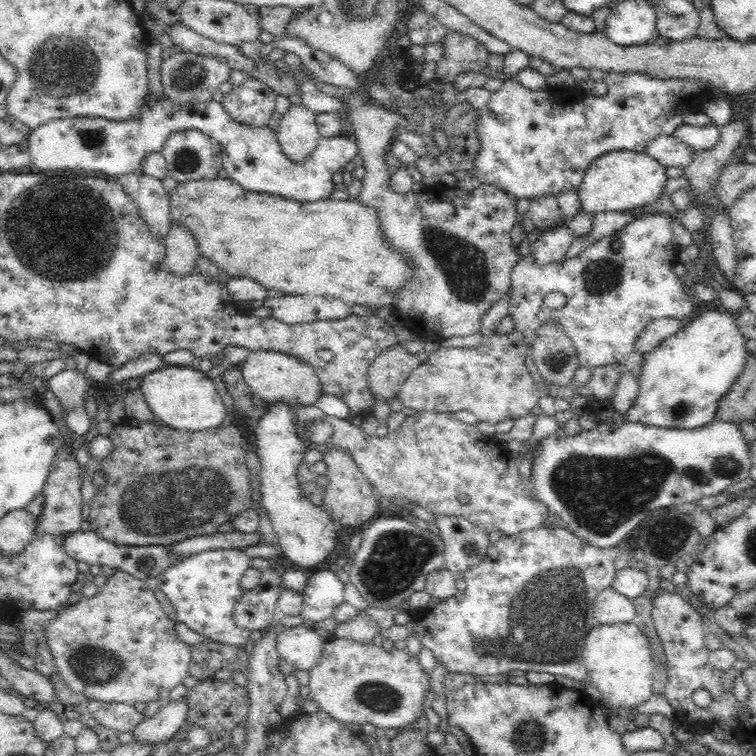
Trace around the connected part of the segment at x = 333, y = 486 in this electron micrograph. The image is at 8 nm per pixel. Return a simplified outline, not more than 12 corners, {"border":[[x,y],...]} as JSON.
{"border":[[340,447],[321,458],[329,483],[321,506],[359,531],[378,516],[373,486]]}

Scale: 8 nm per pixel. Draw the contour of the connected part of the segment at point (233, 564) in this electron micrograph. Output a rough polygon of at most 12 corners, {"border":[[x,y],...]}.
{"border":[[210,549],[166,567],[179,622],[244,646],[232,612],[250,557]]}

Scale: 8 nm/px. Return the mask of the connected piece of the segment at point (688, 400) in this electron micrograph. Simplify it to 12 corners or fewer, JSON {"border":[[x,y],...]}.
{"border":[[697,312],[643,355],[625,421],[716,419],[748,358],[736,315]]}

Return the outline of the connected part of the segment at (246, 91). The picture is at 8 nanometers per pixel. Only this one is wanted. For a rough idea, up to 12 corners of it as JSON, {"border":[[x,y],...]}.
{"border":[[251,77],[224,94],[240,124],[268,126],[277,94]]}

